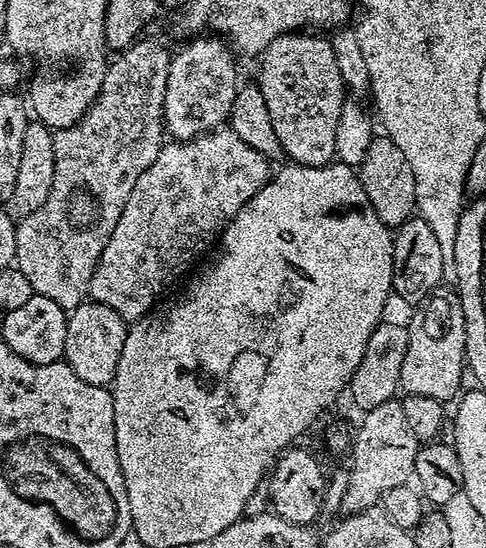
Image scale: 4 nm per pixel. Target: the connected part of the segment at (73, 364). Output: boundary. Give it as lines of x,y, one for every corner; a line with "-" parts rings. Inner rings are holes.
91,299
84,300
68,313
63,360
67,361
74,375
86,379
86,383
111,386
116,378
118,359
122,355
122,343
126,343
128,327
129,322
124,321
118,311

